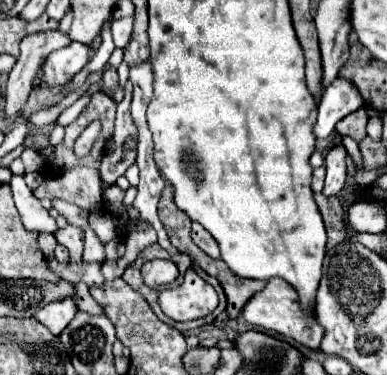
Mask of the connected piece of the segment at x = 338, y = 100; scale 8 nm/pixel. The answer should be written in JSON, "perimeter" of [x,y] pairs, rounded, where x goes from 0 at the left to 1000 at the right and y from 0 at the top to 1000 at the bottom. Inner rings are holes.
{"perimeter":[[[873,208],[868,219],[858,219],[858,229],[848,229],[848,240],[837,245],[822,277],[822,320],[811,331],[811,363],[822,373],[848,368],[873,320],[884,320],[889,309],[910,304],[935,283],[941,283],[941,267],[930,261],[930,245],[920,240],[920,229],[910,229],[910,219],[899,213]]]}

